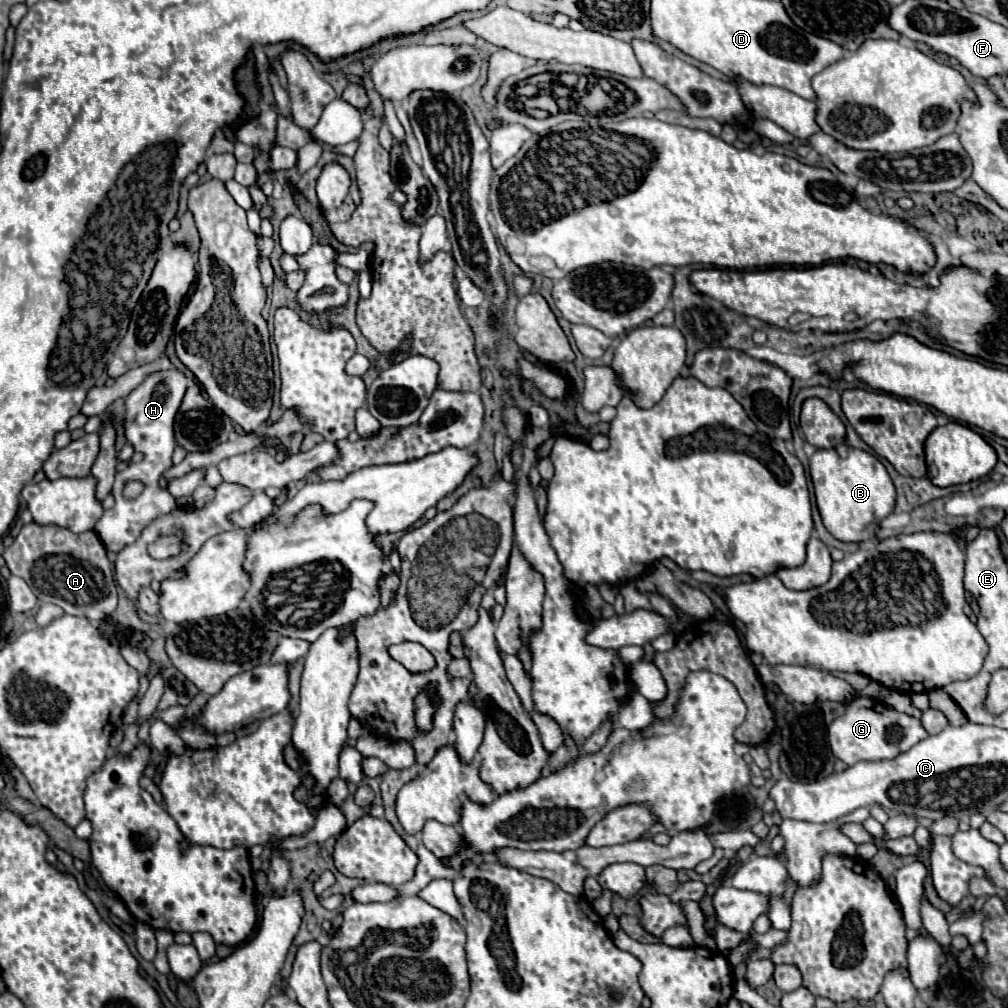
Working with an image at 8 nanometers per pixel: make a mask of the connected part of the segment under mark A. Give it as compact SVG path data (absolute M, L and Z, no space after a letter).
M28 523L22 527L14 543L4 549L2 557L10 573L26 579L40 601L54 603L68 615L86 617L98 623L116 609L118 591L112 563L100 537L94 531L76 535L62 527L38 527L36 523Z

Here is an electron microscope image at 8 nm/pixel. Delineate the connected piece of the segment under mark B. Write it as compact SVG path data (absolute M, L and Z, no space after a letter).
M848 447L846 457L840 457L836 449L816 449L810 457L810 477L824 527L840 541L870 541L876 533L870 533L868 527L894 509L896 491L886 467L862 449Z

